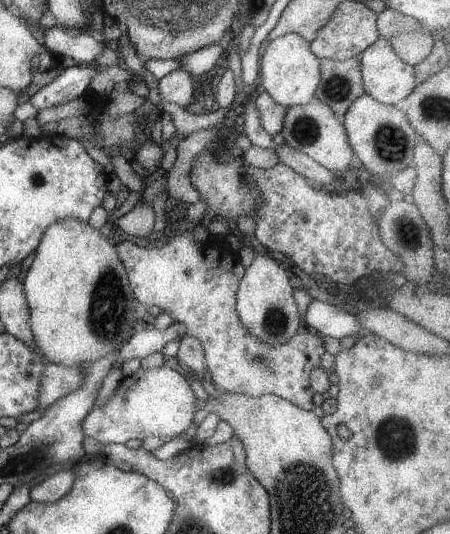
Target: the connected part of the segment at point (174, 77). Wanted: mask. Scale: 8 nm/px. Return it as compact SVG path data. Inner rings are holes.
M177 69L163 75L158 80L159 98L161 102L175 103L184 107L192 102L193 82L188 72Z

